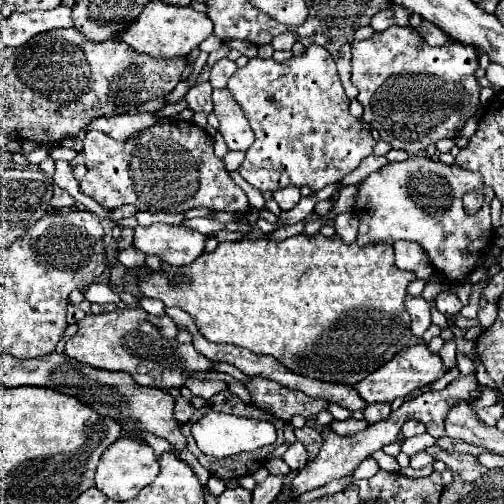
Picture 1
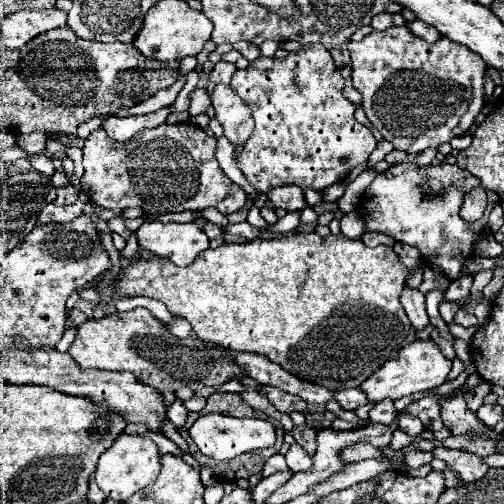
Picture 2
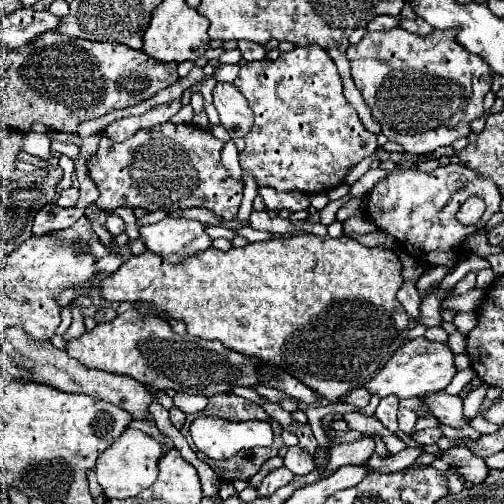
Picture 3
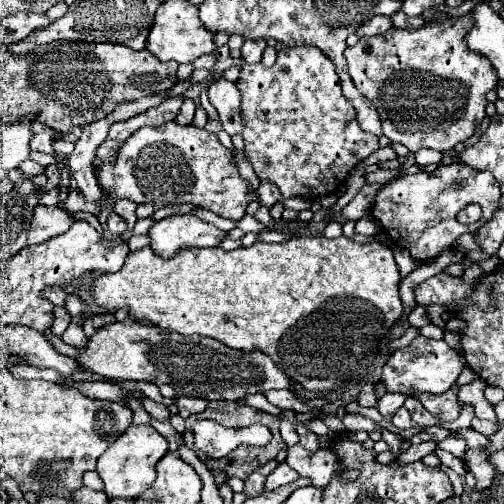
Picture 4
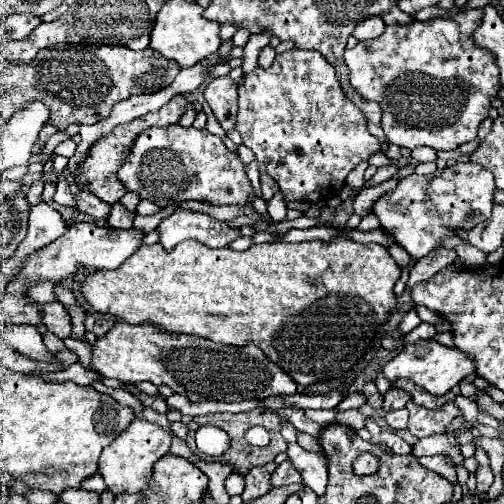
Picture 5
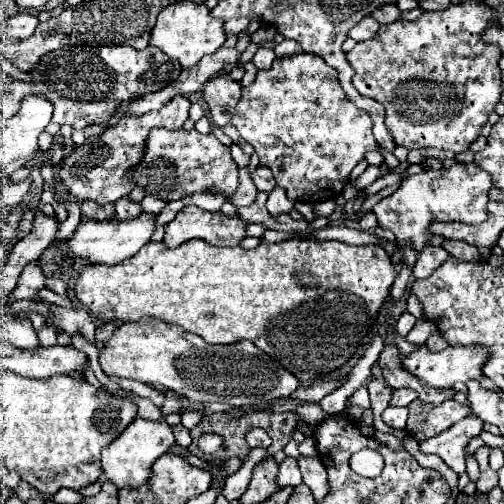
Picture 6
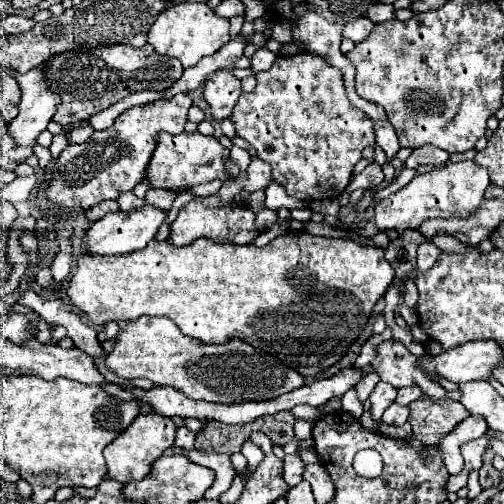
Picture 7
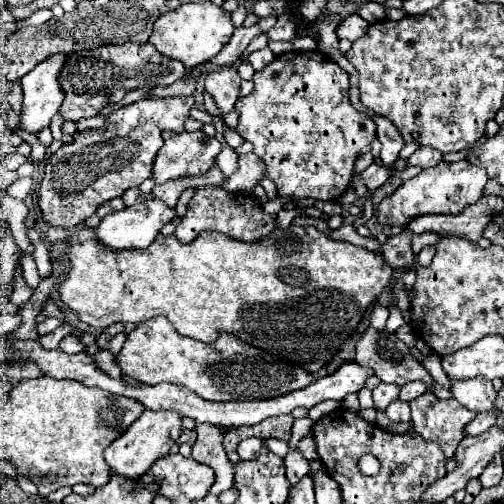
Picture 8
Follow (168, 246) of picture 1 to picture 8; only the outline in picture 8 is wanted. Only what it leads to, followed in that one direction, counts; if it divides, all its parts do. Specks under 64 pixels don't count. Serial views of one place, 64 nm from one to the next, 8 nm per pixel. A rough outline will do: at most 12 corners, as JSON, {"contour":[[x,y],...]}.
{"contour":[[196,188],[180,242],[216,230],[252,242],[276,228],[252,194]]}

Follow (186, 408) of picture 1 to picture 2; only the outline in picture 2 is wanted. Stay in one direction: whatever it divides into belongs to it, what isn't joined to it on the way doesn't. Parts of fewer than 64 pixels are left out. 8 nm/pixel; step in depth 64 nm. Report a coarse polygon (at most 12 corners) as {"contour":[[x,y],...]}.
{"contour":[[182,400],[168,406],[168,418],[176,428],[184,426],[188,410]]}

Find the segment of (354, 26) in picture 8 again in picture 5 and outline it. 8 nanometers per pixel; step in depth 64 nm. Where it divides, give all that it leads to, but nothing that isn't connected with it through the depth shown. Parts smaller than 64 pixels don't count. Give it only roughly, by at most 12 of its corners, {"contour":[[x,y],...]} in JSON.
{"contour":[[370,16],[358,24],[352,36],[372,40],[384,32],[386,26],[380,16]]}

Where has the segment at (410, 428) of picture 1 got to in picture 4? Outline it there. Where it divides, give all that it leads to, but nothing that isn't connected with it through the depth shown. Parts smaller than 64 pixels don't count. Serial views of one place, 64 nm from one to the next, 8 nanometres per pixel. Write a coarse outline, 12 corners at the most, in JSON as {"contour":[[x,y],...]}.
{"contour":[[406,408],[394,414],[392,424],[408,430],[410,412]]}

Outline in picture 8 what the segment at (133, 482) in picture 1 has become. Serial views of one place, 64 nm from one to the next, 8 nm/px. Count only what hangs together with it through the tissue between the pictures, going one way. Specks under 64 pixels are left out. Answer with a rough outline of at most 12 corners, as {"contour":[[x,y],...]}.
{"contour":[[144,414],[106,450],[110,468],[140,478],[166,456],[182,416]]}

